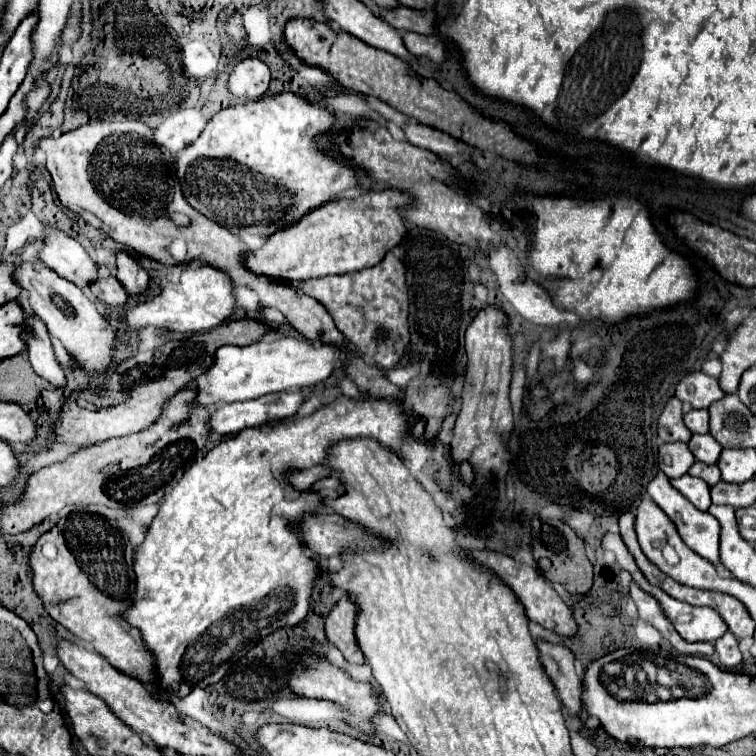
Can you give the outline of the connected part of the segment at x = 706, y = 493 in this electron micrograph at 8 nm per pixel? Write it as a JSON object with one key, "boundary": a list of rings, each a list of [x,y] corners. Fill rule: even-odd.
{"boundary":[[[682,475],[678,479],[670,479],[672,487],[676,491],[680,491],[688,501],[692,501],[692,505],[700,511],[706,511],[710,507],[710,487],[692,475]]]}

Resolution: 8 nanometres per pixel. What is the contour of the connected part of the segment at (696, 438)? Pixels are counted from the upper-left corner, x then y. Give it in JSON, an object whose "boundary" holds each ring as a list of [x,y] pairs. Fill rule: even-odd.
{"boundary":[[[710,433],[706,435],[692,435],[688,441],[688,447],[692,451],[692,455],[696,457],[696,461],[702,461],[706,465],[712,465],[718,461],[722,447],[716,443],[716,439],[712,439]]]}

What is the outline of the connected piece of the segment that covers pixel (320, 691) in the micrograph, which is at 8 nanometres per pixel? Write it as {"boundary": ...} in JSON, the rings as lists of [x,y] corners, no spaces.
{"boundary":[[[304,655],[300,659],[296,659],[296,663],[292,665],[292,673],[290,673],[290,689],[298,695],[304,697],[312,697],[312,699],[328,699],[338,703],[342,709],[348,711],[346,721],[364,731],[364,733],[372,733],[372,715],[378,711],[378,703],[372,697],[372,685],[370,683],[356,683],[354,679],[350,679],[342,669],[338,669],[336,665],[332,665],[328,659],[320,659],[316,655]]]}

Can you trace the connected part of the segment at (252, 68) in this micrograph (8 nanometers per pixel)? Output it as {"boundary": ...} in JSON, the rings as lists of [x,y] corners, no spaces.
{"boundary":[[[250,57],[238,63],[230,75],[230,91],[240,97],[258,99],[266,93],[270,83],[270,69],[264,61]]]}

